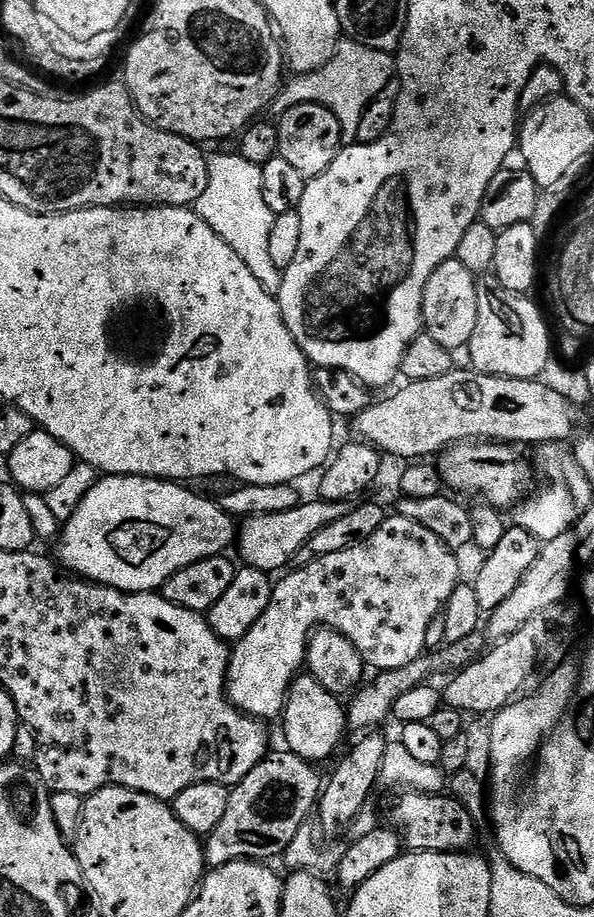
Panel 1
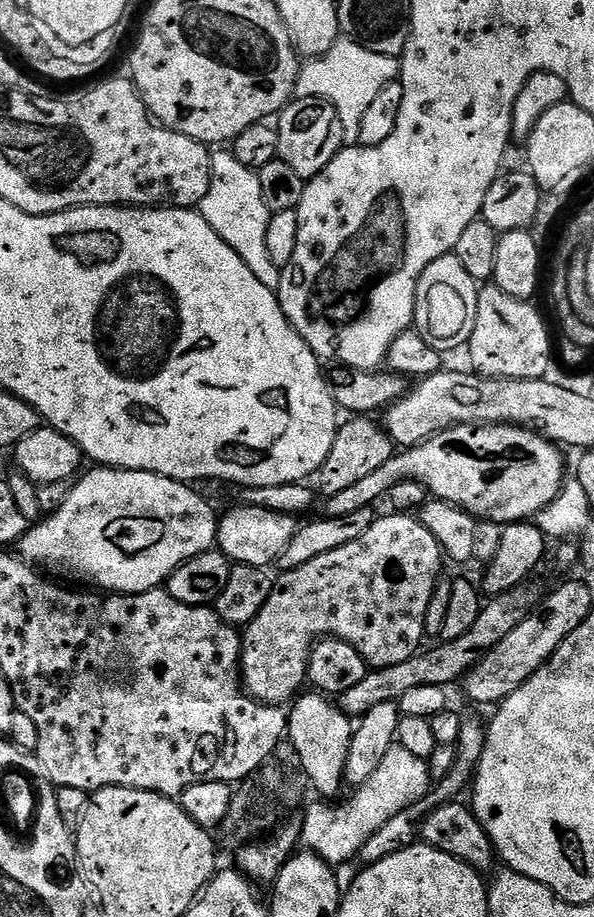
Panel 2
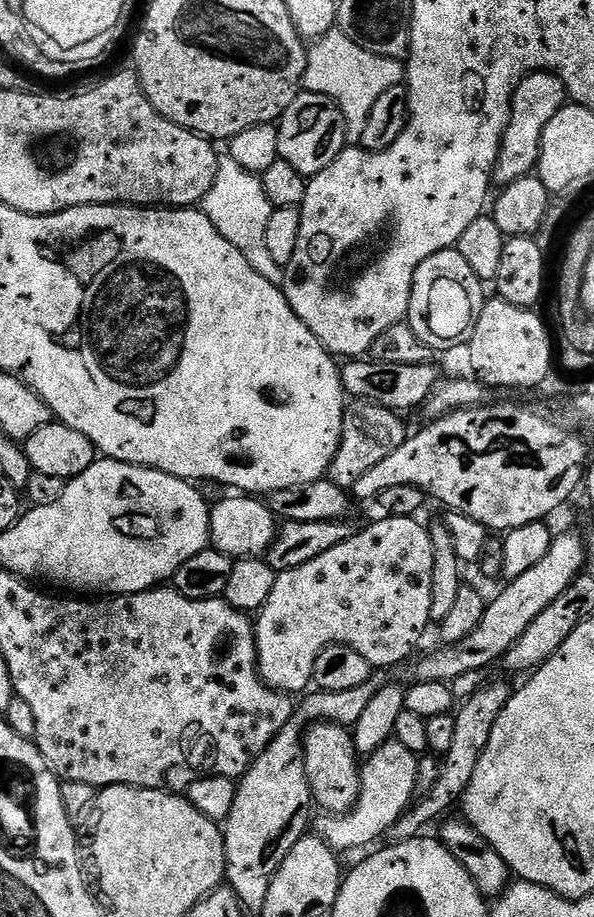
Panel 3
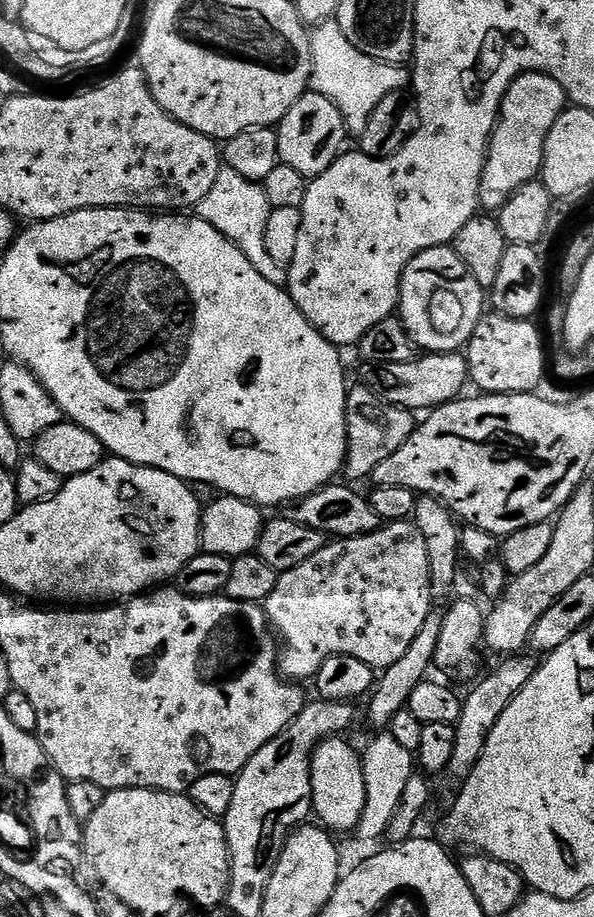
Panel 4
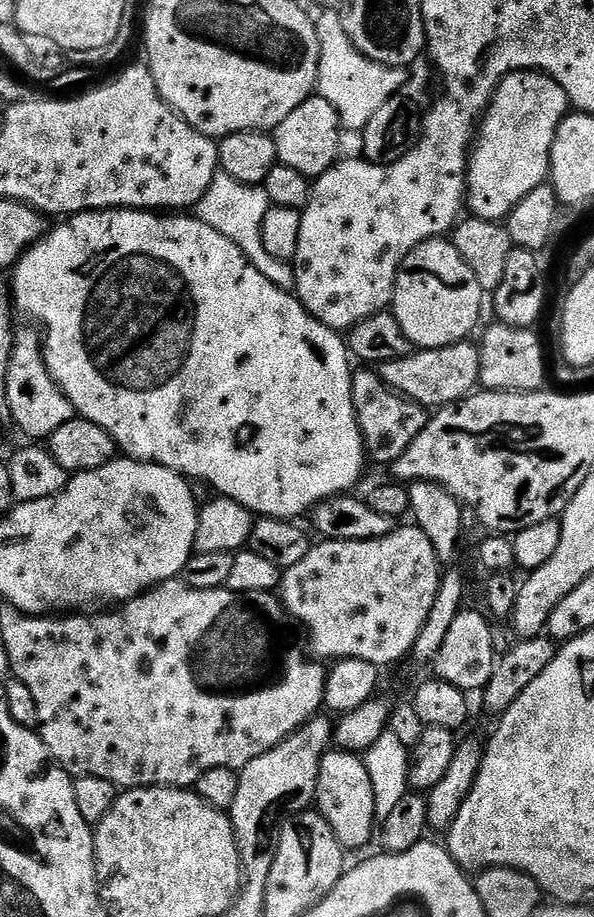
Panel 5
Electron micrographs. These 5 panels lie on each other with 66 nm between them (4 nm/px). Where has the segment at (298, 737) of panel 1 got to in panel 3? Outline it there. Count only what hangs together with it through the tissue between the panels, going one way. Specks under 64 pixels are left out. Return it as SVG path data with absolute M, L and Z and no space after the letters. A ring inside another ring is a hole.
M313 724L304 733L304 769L315 807L321 813L342 816L352 811L360 797L361 767L349 729L337 724Z

